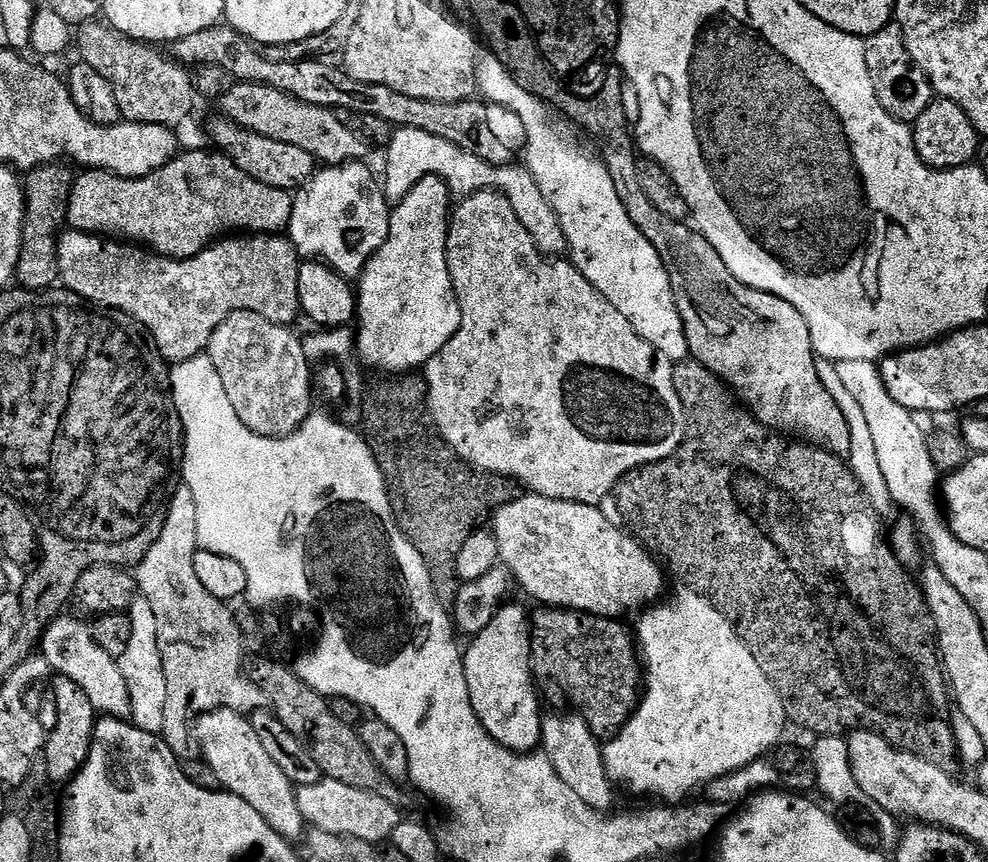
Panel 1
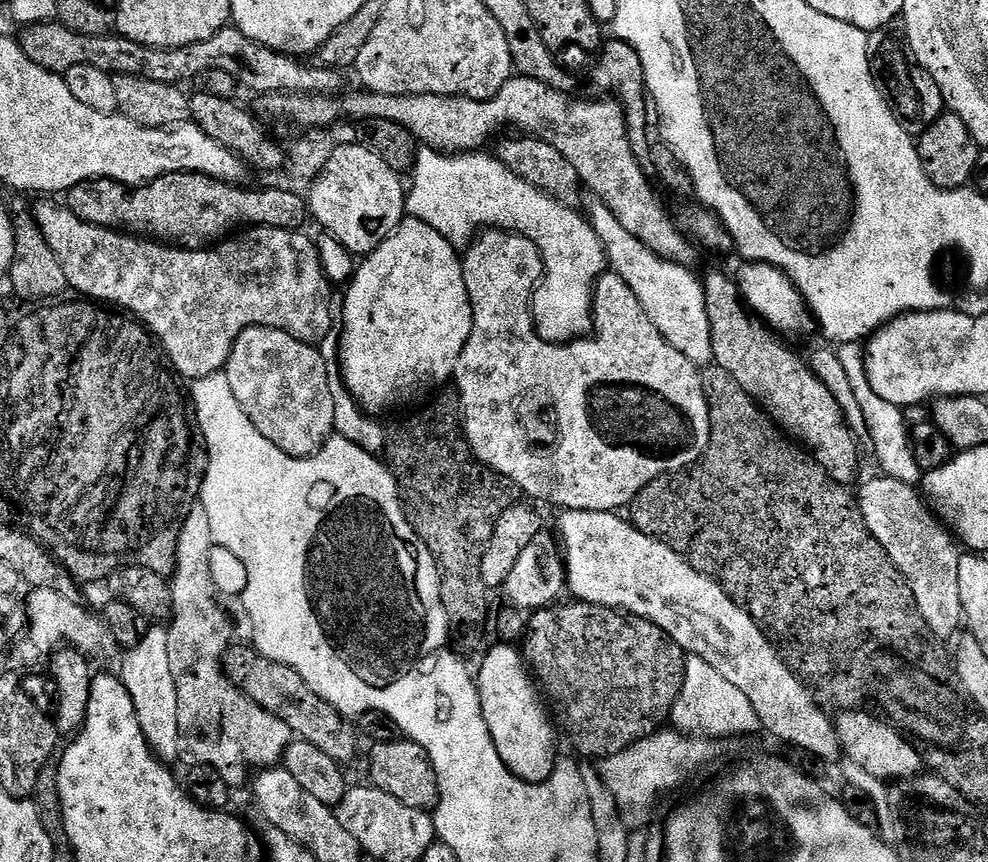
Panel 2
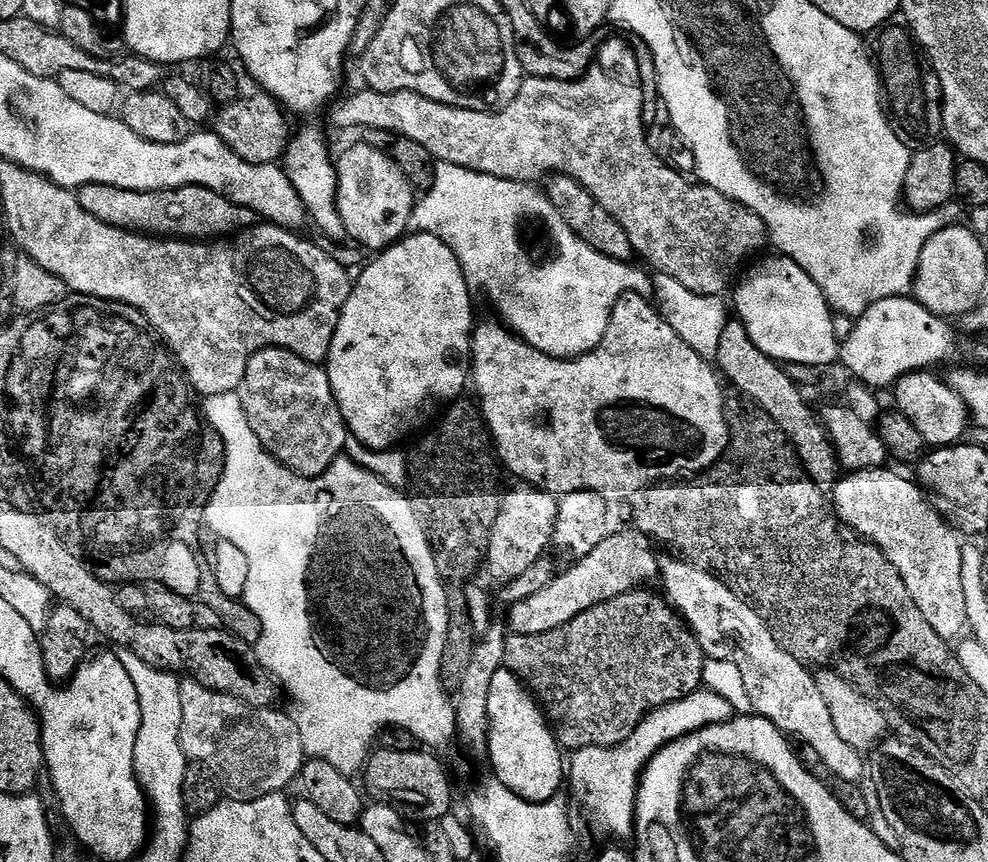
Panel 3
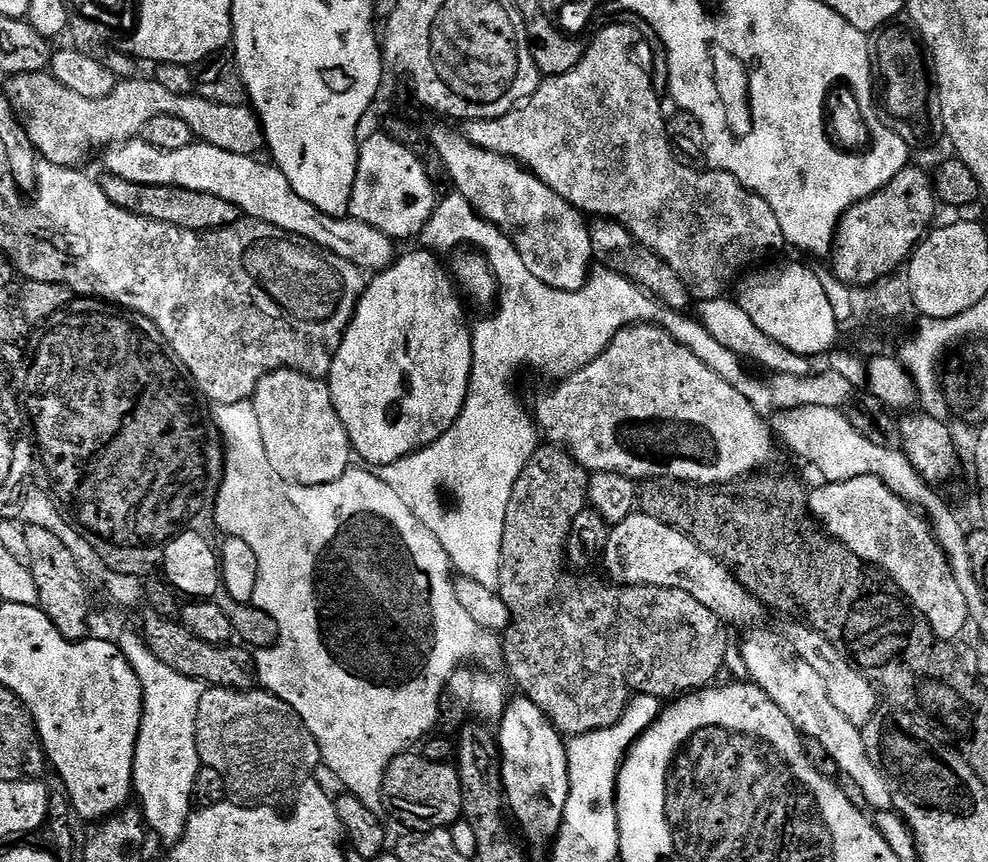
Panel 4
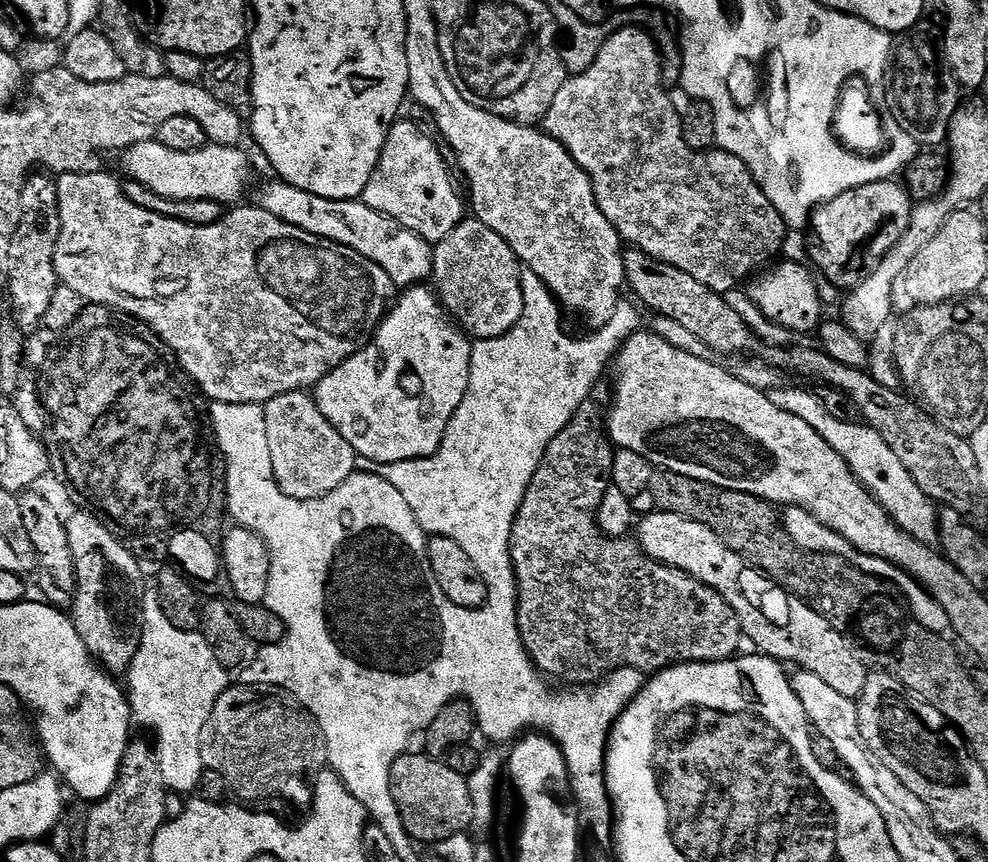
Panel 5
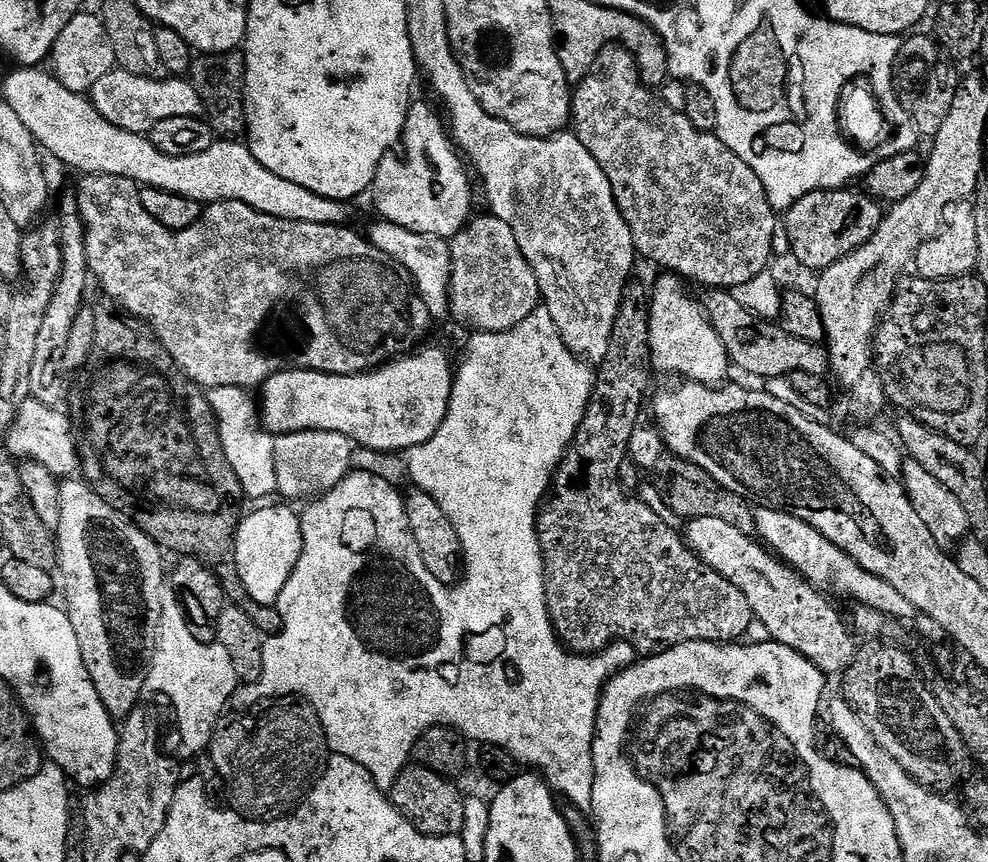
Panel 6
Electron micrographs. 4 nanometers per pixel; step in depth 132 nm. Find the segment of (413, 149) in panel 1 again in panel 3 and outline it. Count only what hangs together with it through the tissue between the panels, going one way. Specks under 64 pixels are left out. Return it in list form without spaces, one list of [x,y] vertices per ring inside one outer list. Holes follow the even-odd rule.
[[[437,163],[432,173],[432,185],[417,199],[408,226],[413,233],[425,232],[446,242],[446,246],[450,246],[458,258],[469,288],[484,288],[497,314],[501,316],[499,319],[520,339],[534,346],[534,350],[555,360],[575,360],[577,356],[593,352],[606,334],[606,326],[618,298],[627,292],[637,292],[639,296],[647,297],[654,292],[653,277],[648,277],[649,273],[643,267],[635,268],[635,263],[606,258],[606,254],[582,242],[582,238],[578,238],[574,230],[570,230],[570,226],[566,226],[566,222],[557,216],[547,195],[523,180],[494,178],[462,166]],[[527,216],[545,220],[552,231],[552,240],[557,244],[552,260],[545,264],[535,264],[524,253],[524,244],[520,241],[520,220]]]

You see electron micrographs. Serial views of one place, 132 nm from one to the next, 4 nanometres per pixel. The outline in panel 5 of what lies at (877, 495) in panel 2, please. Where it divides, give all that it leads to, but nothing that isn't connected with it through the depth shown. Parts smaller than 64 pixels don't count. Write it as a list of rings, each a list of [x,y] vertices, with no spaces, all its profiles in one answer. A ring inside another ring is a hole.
[[[787,505],[781,513],[781,520],[784,523],[784,528],[790,534],[791,540],[808,552],[834,554],[835,556],[842,557],[844,560],[852,562],[863,573],[868,573],[894,585],[898,592],[900,590],[904,594],[905,597],[903,596],[903,599],[909,610],[909,615],[912,615],[924,629],[938,634],[947,633],[951,629],[949,615],[946,614],[946,610],[943,610],[941,604],[921,588],[907,572],[901,571],[900,568],[897,568],[896,565],[890,563],[888,560],[879,559],[876,556],[864,553],[857,553],[853,545],[846,542],[836,531],[832,531],[826,525],[818,523],[808,511],[802,510],[796,505]]]

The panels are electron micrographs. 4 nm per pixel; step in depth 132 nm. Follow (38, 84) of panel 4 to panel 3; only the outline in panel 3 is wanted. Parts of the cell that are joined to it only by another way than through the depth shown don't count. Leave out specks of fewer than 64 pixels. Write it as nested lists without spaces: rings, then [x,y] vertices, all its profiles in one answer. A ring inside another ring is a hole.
[[[259,94],[260,96],[241,95],[231,104],[223,105],[215,113],[216,128],[214,135],[228,147],[231,152],[238,154],[251,164],[276,164],[287,153],[288,141],[294,135],[294,128],[288,125],[289,113],[284,105],[273,96]]]

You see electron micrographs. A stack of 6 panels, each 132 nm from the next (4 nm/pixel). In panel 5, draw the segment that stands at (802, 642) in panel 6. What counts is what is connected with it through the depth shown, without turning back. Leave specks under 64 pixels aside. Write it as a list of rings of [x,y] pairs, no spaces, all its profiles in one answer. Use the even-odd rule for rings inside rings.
[[[652,510],[649,516],[641,520],[639,517],[634,539],[649,560],[682,570],[707,588],[714,589],[730,606],[738,618],[741,633],[752,639],[757,653],[781,662],[793,660],[797,669],[818,674],[818,678],[822,678],[826,686],[838,690],[838,694],[853,701],[860,697],[870,672],[856,657],[857,649],[849,643],[845,633],[834,628],[826,617],[804,601],[789,596],[772,581],[771,576],[751,567],[737,552],[727,548],[713,528],[678,514]]]

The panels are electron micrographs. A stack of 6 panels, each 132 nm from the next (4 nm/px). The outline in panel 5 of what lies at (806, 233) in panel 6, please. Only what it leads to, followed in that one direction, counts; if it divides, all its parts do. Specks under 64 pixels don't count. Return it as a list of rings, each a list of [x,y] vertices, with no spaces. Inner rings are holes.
[[[895,179],[870,182],[838,198],[827,200],[812,213],[812,260],[832,284],[843,290],[857,288],[898,246],[910,226],[914,201],[903,183]]]

